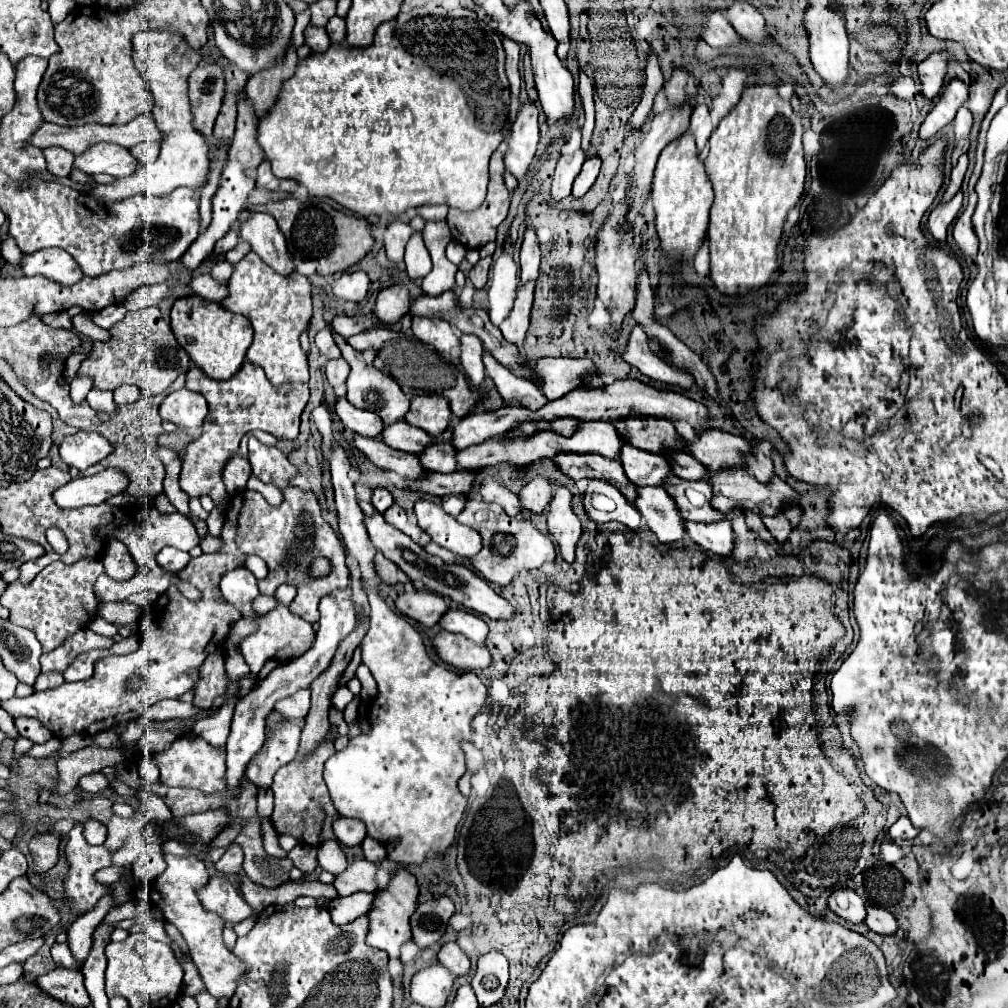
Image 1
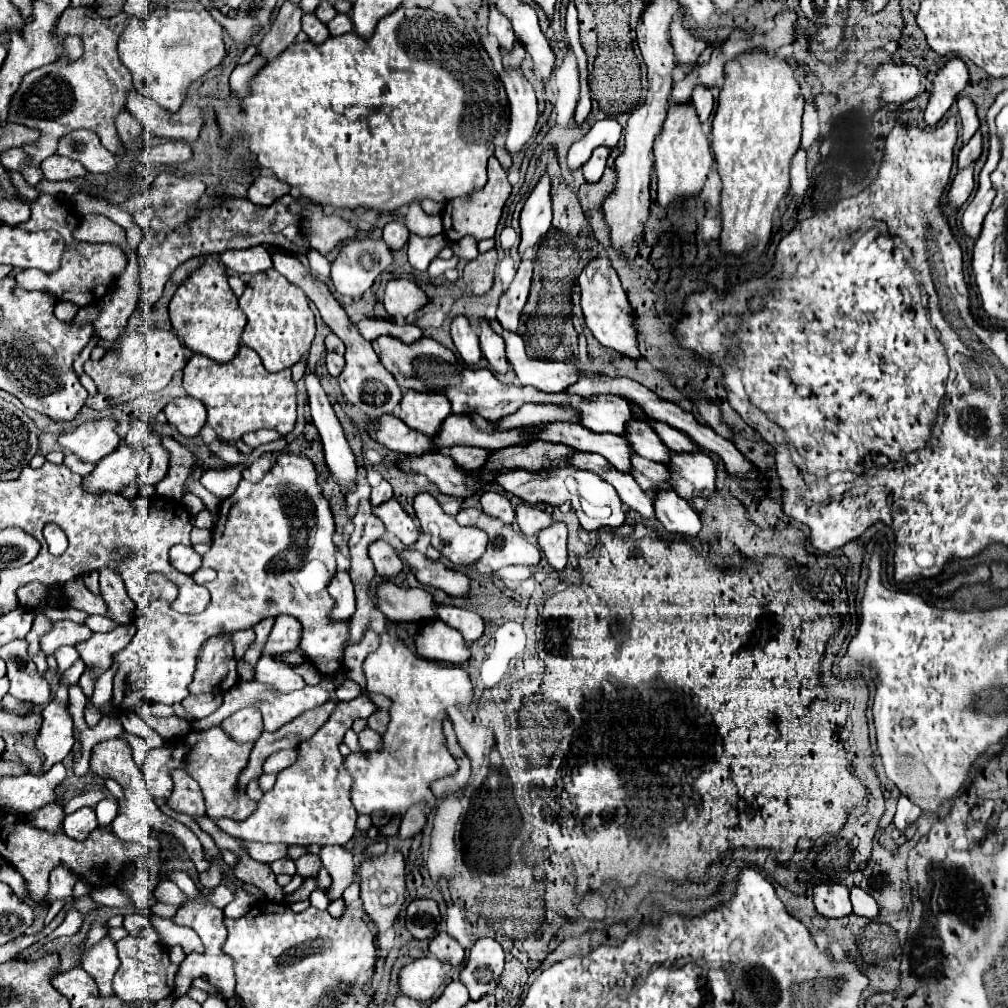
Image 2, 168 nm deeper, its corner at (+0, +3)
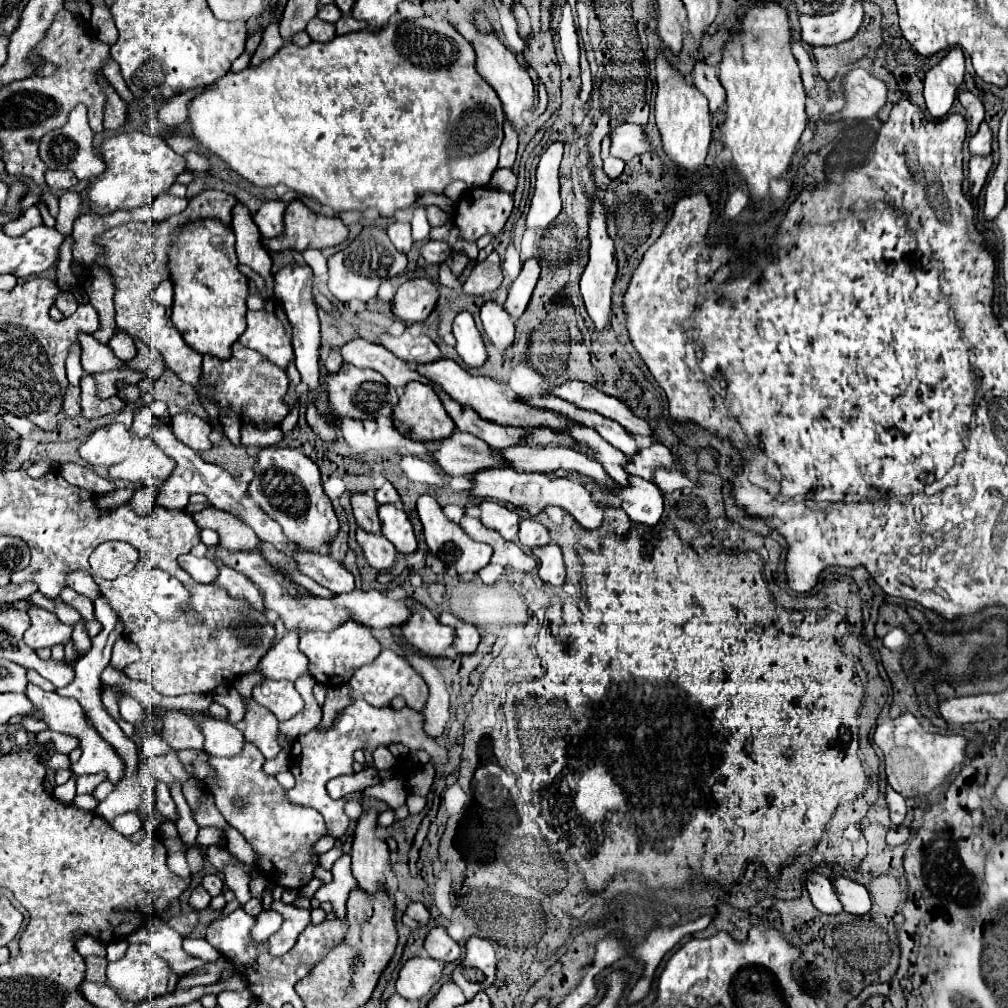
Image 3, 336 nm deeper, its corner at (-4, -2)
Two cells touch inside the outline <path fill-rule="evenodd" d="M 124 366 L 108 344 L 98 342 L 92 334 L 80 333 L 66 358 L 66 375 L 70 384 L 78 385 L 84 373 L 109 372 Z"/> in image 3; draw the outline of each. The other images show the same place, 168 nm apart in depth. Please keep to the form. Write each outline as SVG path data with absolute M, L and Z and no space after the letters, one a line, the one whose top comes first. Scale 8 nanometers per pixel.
M80 333L78 344L84 373L109 372L124 366L123 361L117 359L108 344L98 342L92 334Z
M75 343L69 350L69 355L66 358L66 375L70 384L78 385L81 382L81 377L84 375L80 360L80 345Z

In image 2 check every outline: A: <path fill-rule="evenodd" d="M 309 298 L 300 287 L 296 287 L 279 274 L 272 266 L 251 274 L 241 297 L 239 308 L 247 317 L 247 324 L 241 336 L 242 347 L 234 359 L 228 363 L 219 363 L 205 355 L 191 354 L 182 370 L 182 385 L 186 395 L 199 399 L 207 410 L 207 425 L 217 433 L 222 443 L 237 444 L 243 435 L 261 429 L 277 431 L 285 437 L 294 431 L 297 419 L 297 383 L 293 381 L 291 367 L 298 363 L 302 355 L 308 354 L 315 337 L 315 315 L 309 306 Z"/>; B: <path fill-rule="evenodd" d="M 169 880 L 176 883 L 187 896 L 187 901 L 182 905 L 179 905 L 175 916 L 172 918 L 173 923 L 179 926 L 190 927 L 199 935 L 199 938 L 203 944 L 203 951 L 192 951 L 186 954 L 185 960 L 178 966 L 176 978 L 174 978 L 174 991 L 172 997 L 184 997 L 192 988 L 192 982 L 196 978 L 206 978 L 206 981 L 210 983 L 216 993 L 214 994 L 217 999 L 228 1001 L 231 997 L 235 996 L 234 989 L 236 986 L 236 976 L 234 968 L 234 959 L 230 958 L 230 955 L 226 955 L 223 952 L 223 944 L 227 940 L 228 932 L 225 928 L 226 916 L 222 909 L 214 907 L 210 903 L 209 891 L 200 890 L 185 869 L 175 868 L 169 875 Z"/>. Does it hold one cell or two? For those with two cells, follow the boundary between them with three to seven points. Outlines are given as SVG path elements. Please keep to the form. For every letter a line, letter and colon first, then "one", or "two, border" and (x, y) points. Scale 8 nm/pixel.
A: two, border (242, 346), (245, 345), (252, 348), (262, 364), (270, 371), (289, 368)
B: one

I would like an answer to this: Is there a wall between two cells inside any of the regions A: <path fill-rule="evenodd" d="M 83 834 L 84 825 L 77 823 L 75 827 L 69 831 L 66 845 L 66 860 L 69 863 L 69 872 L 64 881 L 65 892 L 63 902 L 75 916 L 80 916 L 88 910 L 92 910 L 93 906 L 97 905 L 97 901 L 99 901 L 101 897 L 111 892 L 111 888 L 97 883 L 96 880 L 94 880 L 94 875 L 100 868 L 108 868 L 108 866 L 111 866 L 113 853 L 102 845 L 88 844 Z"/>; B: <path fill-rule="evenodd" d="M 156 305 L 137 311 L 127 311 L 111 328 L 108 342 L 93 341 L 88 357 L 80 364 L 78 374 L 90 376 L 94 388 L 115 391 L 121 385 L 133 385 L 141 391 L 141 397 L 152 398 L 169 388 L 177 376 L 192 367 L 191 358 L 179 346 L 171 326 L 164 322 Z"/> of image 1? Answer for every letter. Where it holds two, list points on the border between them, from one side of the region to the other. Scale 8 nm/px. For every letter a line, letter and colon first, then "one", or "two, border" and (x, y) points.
A: one
B: one

